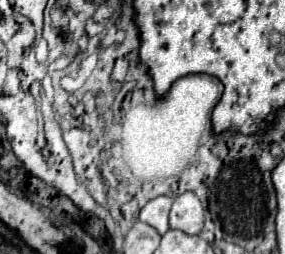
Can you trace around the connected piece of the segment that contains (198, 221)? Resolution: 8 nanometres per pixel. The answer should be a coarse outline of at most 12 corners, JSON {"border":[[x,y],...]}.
{"border":[[193,192],[175,198],[169,224],[185,234],[204,227],[204,207]]}

